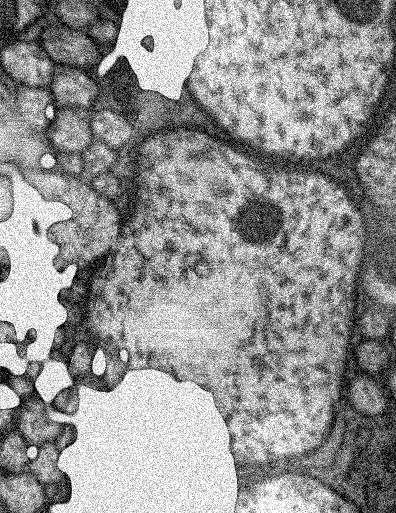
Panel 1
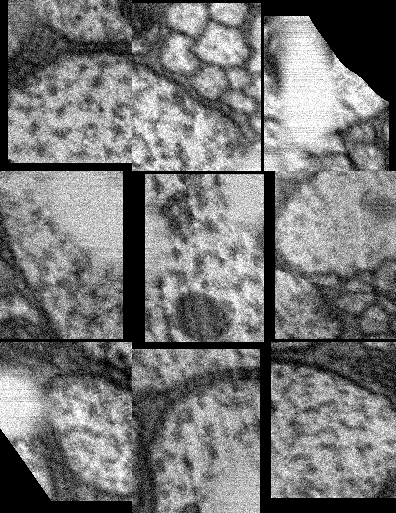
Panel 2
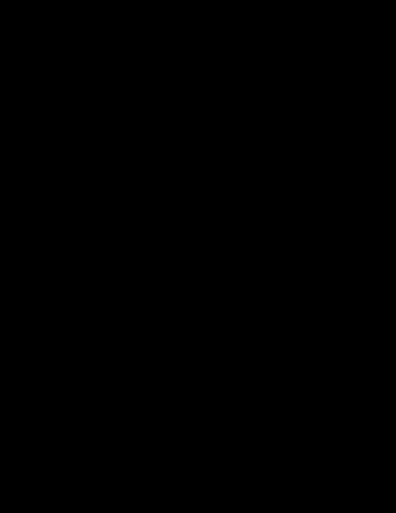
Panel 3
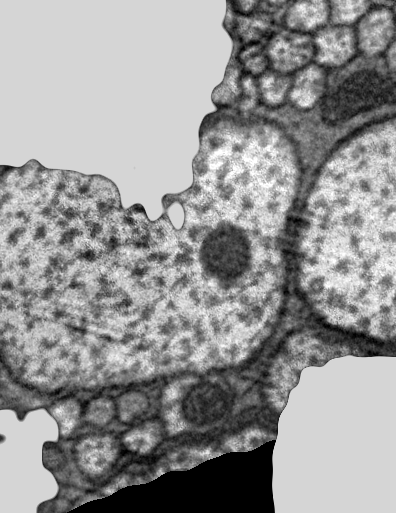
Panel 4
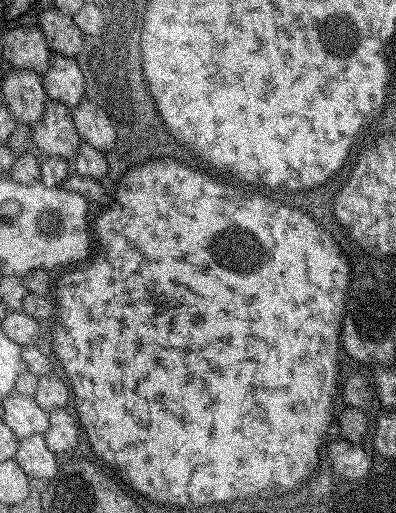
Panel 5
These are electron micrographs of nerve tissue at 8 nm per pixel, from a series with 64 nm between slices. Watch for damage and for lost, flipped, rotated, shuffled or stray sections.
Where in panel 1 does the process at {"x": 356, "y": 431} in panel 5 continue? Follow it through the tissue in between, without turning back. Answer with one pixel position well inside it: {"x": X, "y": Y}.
{"x": 372, "y": 357}

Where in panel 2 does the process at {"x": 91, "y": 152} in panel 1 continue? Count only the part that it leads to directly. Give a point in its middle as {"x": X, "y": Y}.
{"x": 373, "y": 320}

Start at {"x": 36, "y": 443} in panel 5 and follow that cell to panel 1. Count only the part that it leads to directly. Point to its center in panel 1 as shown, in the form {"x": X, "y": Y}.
{"x": 47, "y": 465}

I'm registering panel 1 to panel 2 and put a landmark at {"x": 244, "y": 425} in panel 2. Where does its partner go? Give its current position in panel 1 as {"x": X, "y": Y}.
{"x": 270, "y": 94}

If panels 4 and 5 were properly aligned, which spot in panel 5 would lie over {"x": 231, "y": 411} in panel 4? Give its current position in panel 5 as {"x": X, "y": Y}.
{"x": 388, "y": 296}

